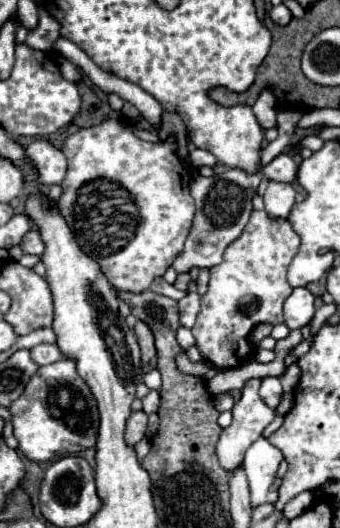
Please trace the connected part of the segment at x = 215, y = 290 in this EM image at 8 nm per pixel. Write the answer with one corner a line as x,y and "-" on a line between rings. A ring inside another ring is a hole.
252,211
252,217
244,227
242,235
226,247
222,263
210,269
210,285
200,301
200,313
196,325
192,327
192,335
196,337
196,347
200,349
206,361
210,361
218,369
238,367
250,361
248,357
252,357
254,353
254,345
250,343
248,337
250,331
260,323
270,323
270,325
282,323
282,303
292,293
292,287
286,279
286,271
298,249
300,249
300,237
292,229
292,223
288,219
270,217
266,211

